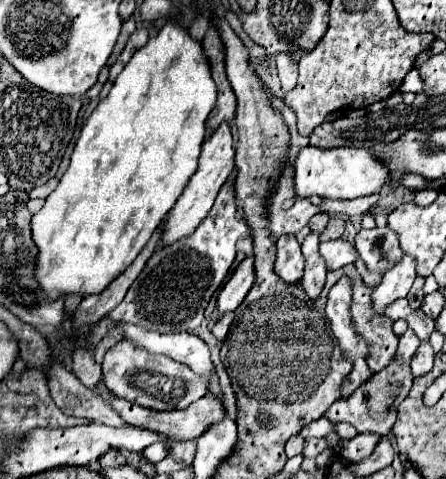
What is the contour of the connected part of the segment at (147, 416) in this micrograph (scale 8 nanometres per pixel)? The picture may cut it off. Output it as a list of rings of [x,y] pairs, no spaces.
[[[99,381],[95,385],[95,391],[105,399],[109,401],[109,405],[121,415],[121,419],[129,425],[137,425],[137,427],[143,427],[143,429],[151,429],[155,433],[161,433],[165,437],[179,437],[179,439],[197,439],[201,433],[205,433],[213,423],[219,423],[223,417],[225,417],[225,405],[223,401],[219,401],[219,397],[213,397],[211,393],[207,393],[205,397],[201,397],[199,401],[191,403],[187,409],[181,409],[181,411],[151,411],[147,407],[139,407],[137,403],[131,403],[131,401],[125,401],[121,397],[115,397],[103,381]]]

